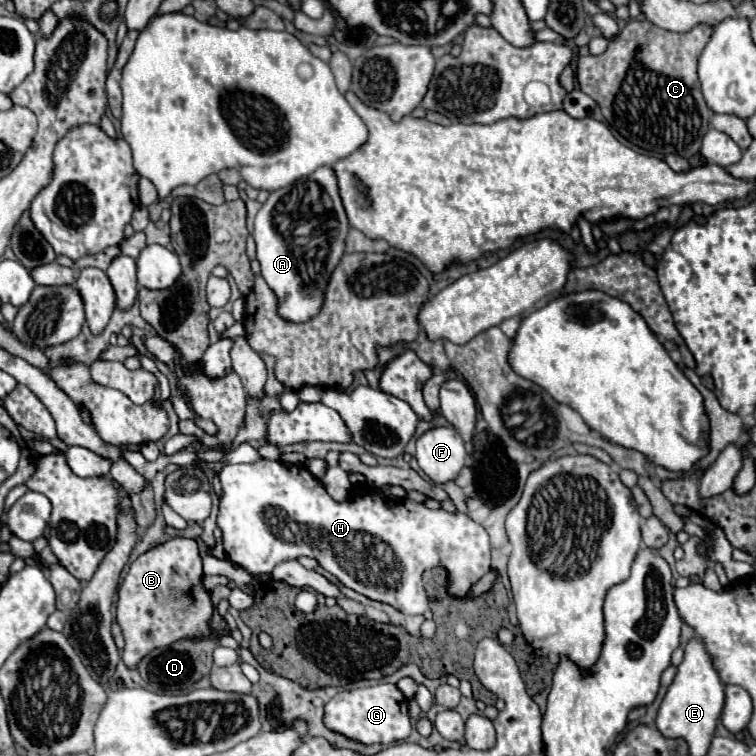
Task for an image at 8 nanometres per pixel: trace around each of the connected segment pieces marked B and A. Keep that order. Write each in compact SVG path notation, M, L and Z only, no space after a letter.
M173 537L139 555L119 585L115 619L125 637L123 663L131 669L155 647L213 633L213 601L203 585L203 559L195 539Z
M321 167L311 177L269 195L255 217L253 237L261 275L275 291L283 319L307 321L319 313L329 275L343 255L347 229L349 221L331 167Z

